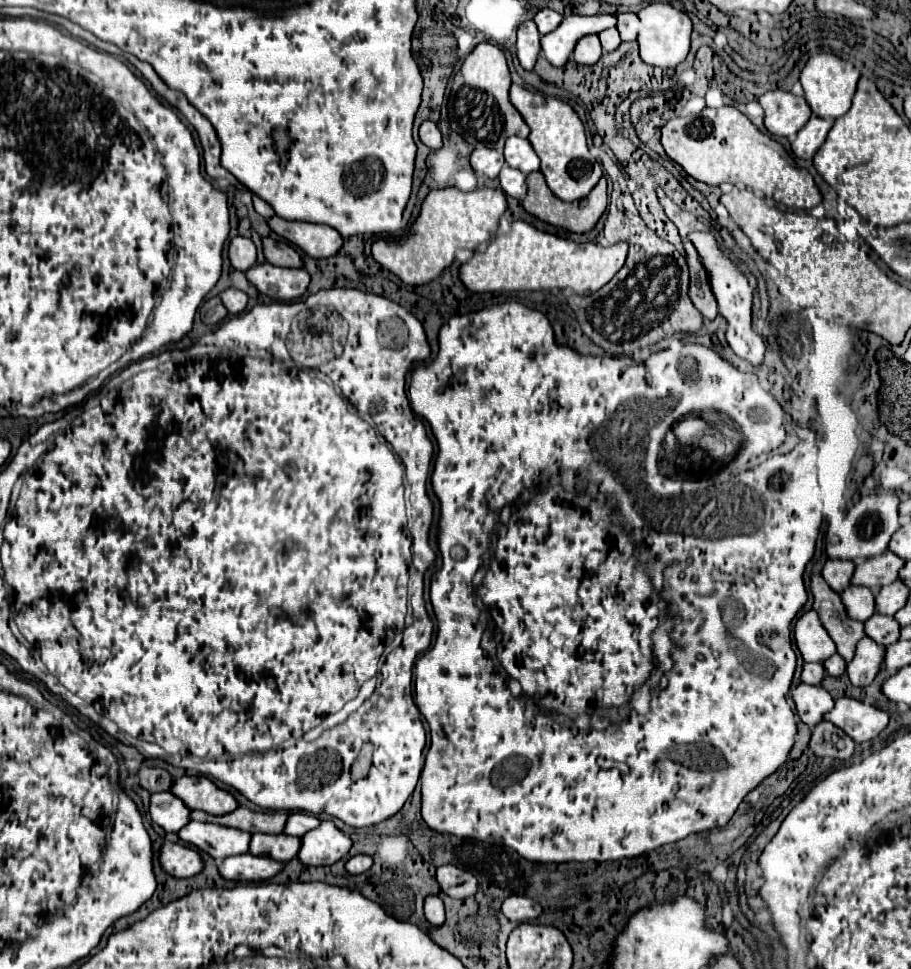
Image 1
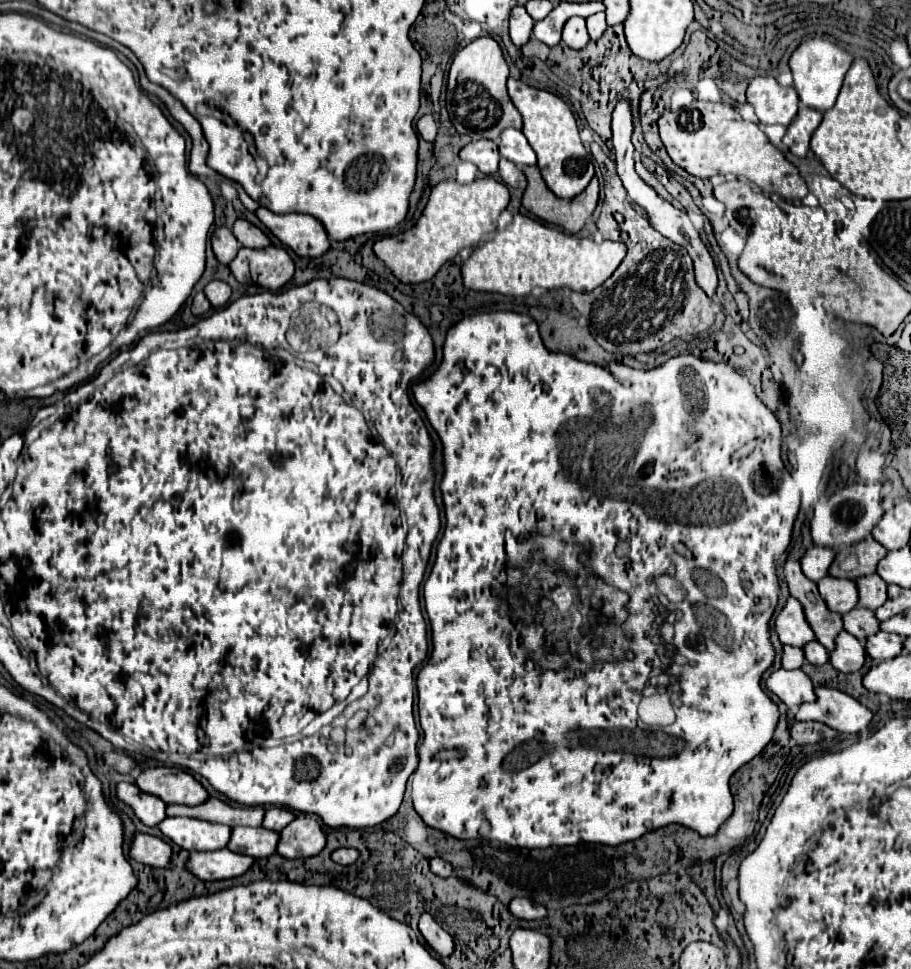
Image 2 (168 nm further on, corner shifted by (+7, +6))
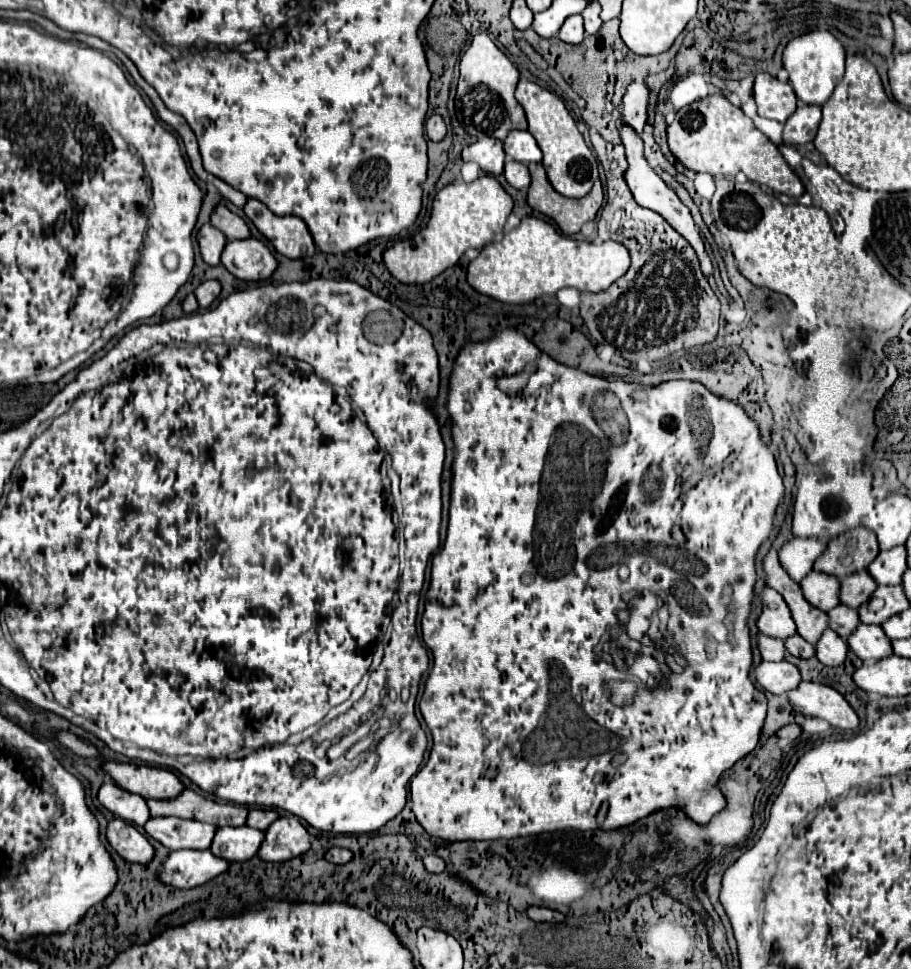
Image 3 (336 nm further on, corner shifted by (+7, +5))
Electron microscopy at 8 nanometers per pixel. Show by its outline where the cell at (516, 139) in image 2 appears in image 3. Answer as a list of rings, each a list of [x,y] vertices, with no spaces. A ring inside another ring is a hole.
[[[510,131],[508,137],[504,139],[504,151],[512,159],[520,163],[540,163],[542,161],[542,151],[538,149],[534,137],[528,131]]]

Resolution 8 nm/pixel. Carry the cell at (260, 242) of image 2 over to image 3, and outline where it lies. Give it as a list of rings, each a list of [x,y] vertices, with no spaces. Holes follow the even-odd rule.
[[[216,205],[212,215],[210,215],[210,223],[220,229],[226,239],[246,239],[250,237],[250,231],[244,223],[244,219],[240,219],[238,215],[234,215],[226,205]]]

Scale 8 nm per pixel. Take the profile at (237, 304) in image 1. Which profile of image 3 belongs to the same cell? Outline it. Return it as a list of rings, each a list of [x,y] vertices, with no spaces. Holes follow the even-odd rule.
[[[202,281],[194,291],[200,309],[206,309],[212,305],[212,301],[220,295],[220,283],[218,281]]]

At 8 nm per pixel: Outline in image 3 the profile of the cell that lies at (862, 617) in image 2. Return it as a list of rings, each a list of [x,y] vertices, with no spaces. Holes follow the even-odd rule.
[[[836,605],[828,613],[828,625],[832,631],[836,631],[842,639],[846,639],[856,627],[858,627],[858,613],[846,605]]]

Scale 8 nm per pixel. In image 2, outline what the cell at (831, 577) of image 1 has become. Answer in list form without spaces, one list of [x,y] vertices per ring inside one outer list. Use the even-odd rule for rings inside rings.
[[[814,546],[814,548],[808,550],[808,552],[804,554],[804,558],[800,560],[802,572],[804,572],[812,582],[818,582],[818,580],[822,580],[824,576],[828,576],[828,570],[830,570],[830,564],[834,562],[834,558],[836,558],[836,550]]]

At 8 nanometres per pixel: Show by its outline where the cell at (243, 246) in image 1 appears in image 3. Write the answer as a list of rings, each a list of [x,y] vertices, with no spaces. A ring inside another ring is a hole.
[[[202,225],[198,229],[196,241],[198,241],[198,247],[200,247],[202,259],[208,265],[220,265],[220,255],[222,255],[222,249],[226,245],[226,237],[216,227]]]

